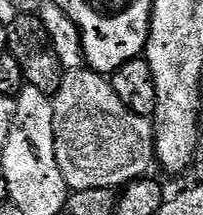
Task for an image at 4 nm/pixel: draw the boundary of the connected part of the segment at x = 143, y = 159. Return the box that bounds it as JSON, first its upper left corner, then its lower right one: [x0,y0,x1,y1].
[58,70,157,190]

